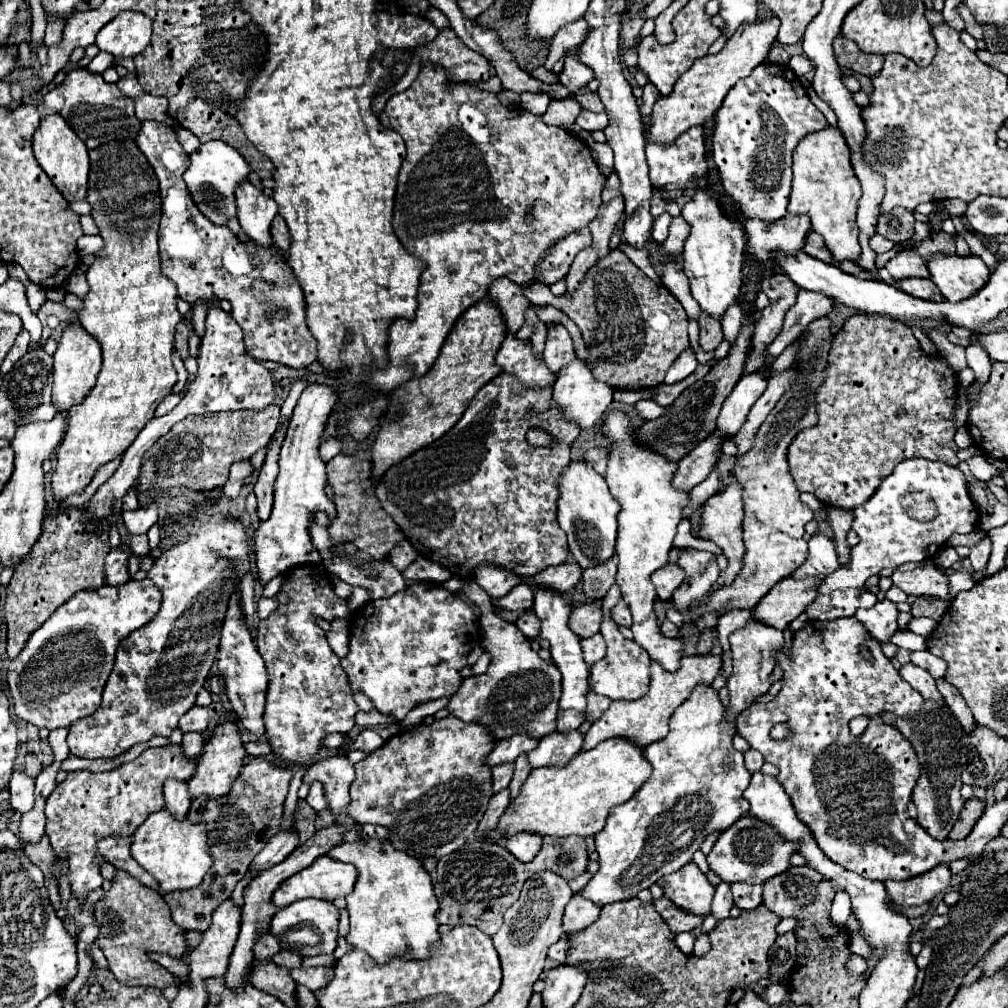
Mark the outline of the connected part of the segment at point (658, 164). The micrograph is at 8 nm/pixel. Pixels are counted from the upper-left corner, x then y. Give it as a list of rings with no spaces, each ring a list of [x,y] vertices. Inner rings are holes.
[[[702,126],[686,130],[672,144],[646,144],[646,158],[648,158],[648,166],[650,166],[650,180],[660,190],[680,188],[688,182],[694,182],[696,178],[706,176],[708,164],[706,164],[706,146],[704,146]]]

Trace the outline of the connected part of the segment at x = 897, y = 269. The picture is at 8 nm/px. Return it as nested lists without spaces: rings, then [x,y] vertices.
[[[902,250],[896,258],[886,264],[886,270],[894,276],[894,280],[904,278],[930,278],[930,270],[926,268],[926,260],[916,250]]]

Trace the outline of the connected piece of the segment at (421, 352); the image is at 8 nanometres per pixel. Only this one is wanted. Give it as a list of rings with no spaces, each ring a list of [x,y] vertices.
[[[424,62],[422,64],[422,70],[418,74],[418,78],[412,82],[412,86],[402,92],[402,94],[396,94],[388,100],[384,112],[380,114],[380,122],[386,126],[386,128],[392,128],[396,130],[404,142],[406,142],[406,160],[402,164],[402,170],[400,170],[400,176],[398,176],[398,190],[396,190],[396,208],[394,208],[394,230],[396,230],[396,236],[400,238],[400,242],[410,248],[410,246],[418,246],[418,258],[426,262],[426,270],[422,272],[422,278],[420,278],[420,290],[418,290],[418,310],[416,310],[416,318],[412,322],[404,322],[404,320],[394,320],[390,324],[390,342],[388,342],[388,354],[390,354],[390,360],[388,360],[388,368],[386,370],[374,370],[370,374],[370,382],[374,388],[378,388],[380,392],[392,392],[396,386],[404,384],[406,380],[410,378],[418,378],[418,376],[424,376],[430,366],[436,362],[438,354],[440,354],[440,348],[448,336],[448,332],[452,330],[454,322],[478,300],[482,300],[486,296],[486,290],[490,288],[490,282],[494,282],[496,278],[502,278],[502,276],[508,276],[512,282],[516,284],[526,284],[532,280],[534,272],[536,272],[536,262],[540,258],[546,256],[548,248],[558,242],[560,238],[564,238],[566,234],[570,232],[576,232],[584,226],[588,226],[596,214],[598,214],[598,208],[602,204],[600,200],[600,192],[604,188],[604,182],[606,182],[606,176],[598,170],[598,164],[594,162],[592,154],[590,154],[590,148],[578,140],[572,132],[564,130],[564,128],[558,128],[558,126],[548,126],[542,116],[534,116],[530,114],[528,110],[520,110],[520,106],[514,106],[514,108],[508,108],[504,106],[496,94],[492,92],[484,92],[480,90],[476,84],[470,84],[470,82],[450,82],[450,78],[446,76],[444,68],[440,64],[432,64],[432,62]]]

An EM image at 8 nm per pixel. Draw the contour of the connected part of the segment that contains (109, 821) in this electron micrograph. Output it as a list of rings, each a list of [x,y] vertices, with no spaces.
[[[168,744],[164,748],[148,748],[134,762],[122,764],[110,772],[70,772],[62,784],[56,786],[46,804],[46,834],[58,856],[54,874],[62,874],[62,852],[68,852],[68,878],[72,882],[72,894],[78,902],[84,902],[90,890],[102,886],[100,864],[104,862],[94,846],[106,836],[132,836],[134,830],[156,810],[164,808],[160,802],[162,784],[166,778],[186,782],[196,770],[196,760],[188,760],[182,754],[182,746]]]

